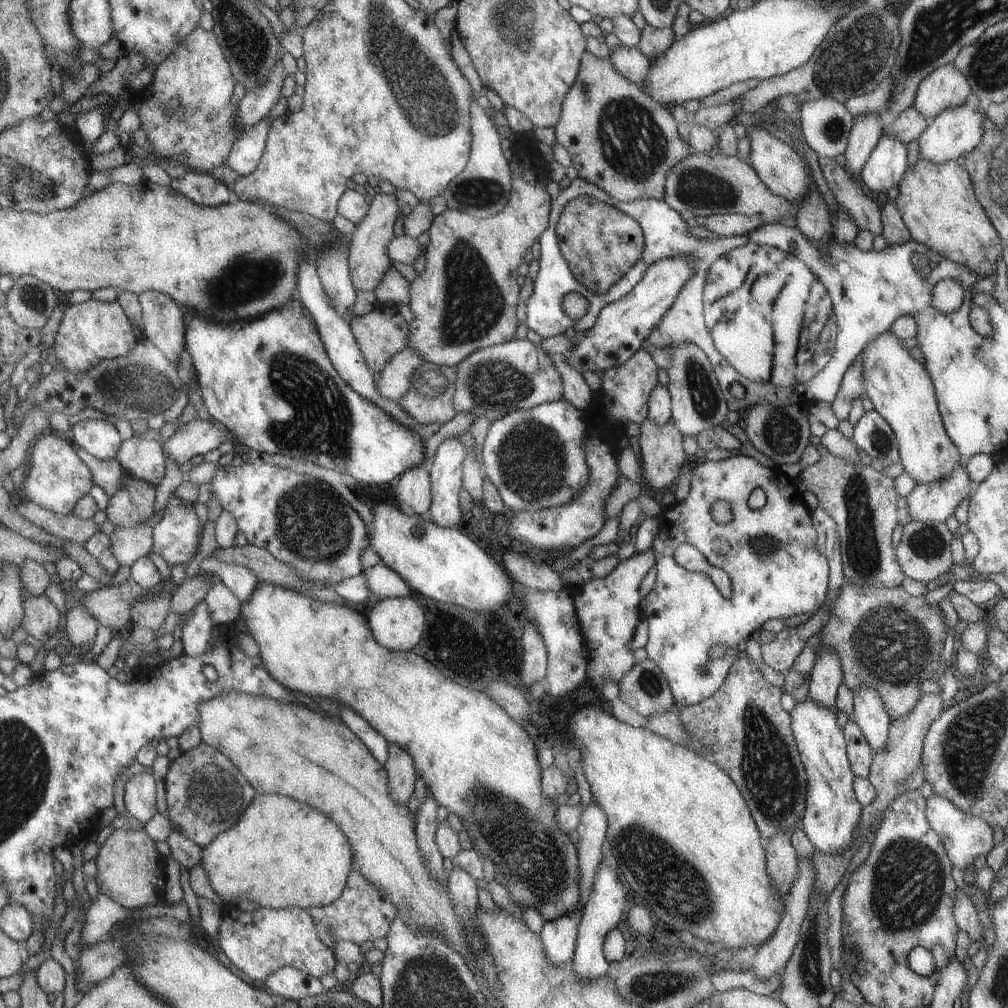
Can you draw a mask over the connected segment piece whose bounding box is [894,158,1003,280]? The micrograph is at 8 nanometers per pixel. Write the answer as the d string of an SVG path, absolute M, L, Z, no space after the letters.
M918 158L915 164L907 168L903 178L897 184L898 195L894 203L911 239L925 245L929 250L934 250L938 255L948 258L951 262L966 266L977 273L979 278L988 277L995 280L995 262L997 256L1002 253L1003 242L980 205L980 201L975 200L976 194L973 194L971 190L967 173L956 161L934 163Z

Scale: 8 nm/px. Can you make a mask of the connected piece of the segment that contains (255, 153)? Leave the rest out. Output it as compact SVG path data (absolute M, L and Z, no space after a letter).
M266 117L257 124L245 127L227 154L225 164L228 164L241 177L255 170L263 154L269 126Z

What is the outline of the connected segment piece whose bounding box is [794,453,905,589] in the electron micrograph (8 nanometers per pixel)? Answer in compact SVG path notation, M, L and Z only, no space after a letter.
M827 453L821 455L810 466L803 467L794 480L797 482L797 488L815 495L818 506L834 520L840 540L842 575L847 581L861 587L874 586L888 589L899 586L903 582L905 576L895 560L895 552L889 542L891 530L897 522L895 512L900 509L900 506L895 506L895 491L891 478L883 476L869 466L861 463L854 465Z

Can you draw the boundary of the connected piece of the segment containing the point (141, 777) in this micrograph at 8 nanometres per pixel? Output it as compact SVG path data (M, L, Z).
M145 770L135 773L126 783L126 807L137 820L147 824L157 814L157 780Z

